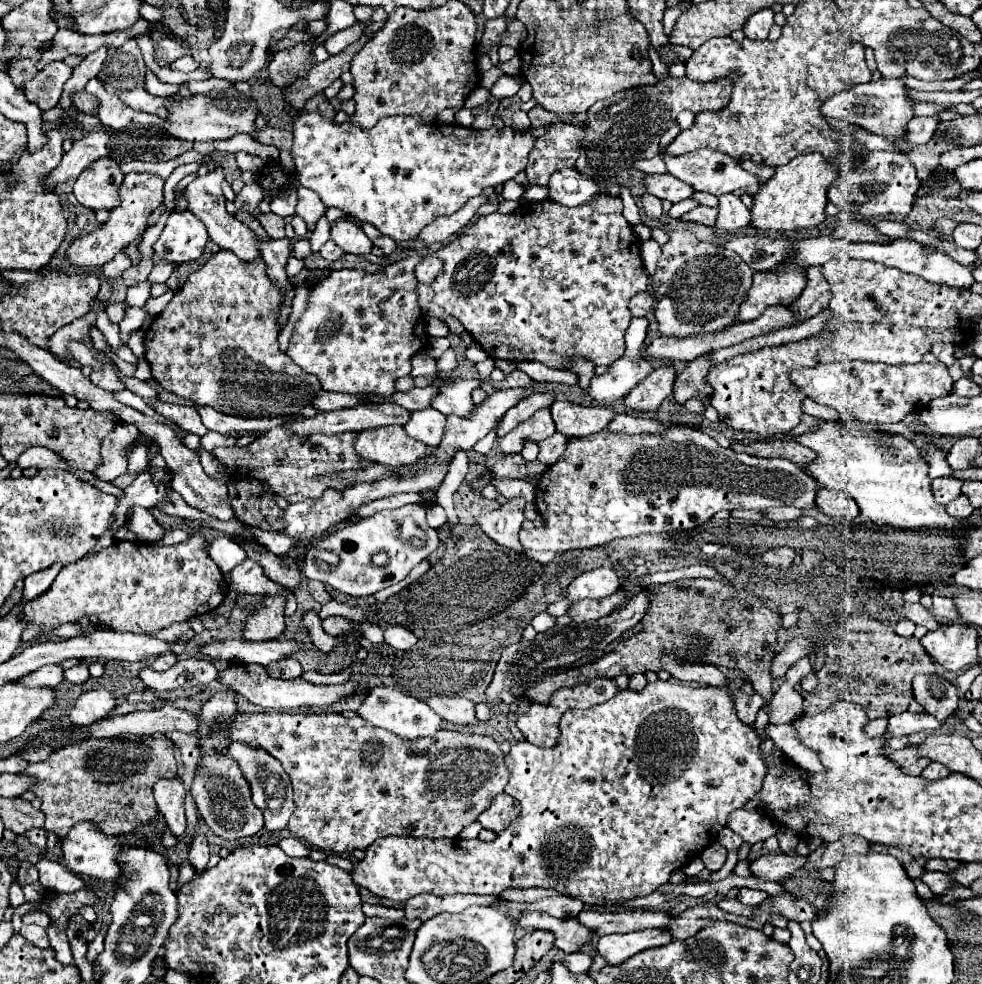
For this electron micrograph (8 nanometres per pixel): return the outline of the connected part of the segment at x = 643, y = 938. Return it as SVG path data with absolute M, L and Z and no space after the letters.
M644 929L644 931L632 931L624 935L602 935L598 941L598 953L606 957L610 965L618 965L626 961L628 957L652 949L652 947L664 947L670 945L674 937L668 931L658 929Z

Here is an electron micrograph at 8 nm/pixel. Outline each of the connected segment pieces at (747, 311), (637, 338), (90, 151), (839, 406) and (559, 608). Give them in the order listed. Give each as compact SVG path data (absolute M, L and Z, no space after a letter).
M788 263L778 271L764 271L754 273L752 289L740 305L740 313L736 315L738 323L754 321L764 313L764 309L772 305L790 305L798 299L800 291L804 289L806 271L798 269L796 265Z
M630 323L624 335L626 343L626 353L614 361L604 375L592 377L590 381L590 395L604 403L610 405L620 397L626 397L654 367L648 359L644 359L644 339L646 339L648 323Z
M98 129L98 131L92 131L88 133L86 137L74 141L72 149L68 153L64 153L64 159L60 161L60 165L50 173L48 177L48 187L56 187L58 183L64 183L66 179L70 177L78 177L88 165L92 165L96 159L100 157L106 157L108 149L106 149L106 143L108 143L108 133Z
M828 363L818 367L796 369L790 373L792 385L796 385L806 397L816 403L834 407L840 415L840 421L868 421L868 423L898 423L904 415L920 411L928 401L952 393L952 377L944 363Z
M594 569L588 573L582 573L580 577L576 577L570 587L568 587L568 597L564 601L556 601L552 603L552 607L546 609L546 613L550 613L552 617L560 617L566 613L568 605L590 597L590 599L602 599L608 597L612 593L616 593L620 589L620 579L612 569Z

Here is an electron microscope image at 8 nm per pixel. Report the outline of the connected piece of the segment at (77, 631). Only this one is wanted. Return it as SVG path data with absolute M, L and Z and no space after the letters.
M78 623L60 625L60 627L52 629L50 633L52 633L52 635L56 635L56 637L60 637L60 639L72 639L72 637L76 637L76 635L84 635L84 631L82 631L82 627L80 627Z

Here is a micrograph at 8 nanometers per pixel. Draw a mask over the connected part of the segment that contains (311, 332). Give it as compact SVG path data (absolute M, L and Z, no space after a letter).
M406 257L402 261L396 261L394 265L384 267L376 275L354 269L340 269L332 271L324 281L314 283L310 287L308 307L294 325L290 347L286 351L288 357L306 373L316 375L324 391L350 395L392 395L396 391L394 381L410 373L410 359L428 345L424 313L416 301L418 281L414 277L414 267L420 261L422 257Z

